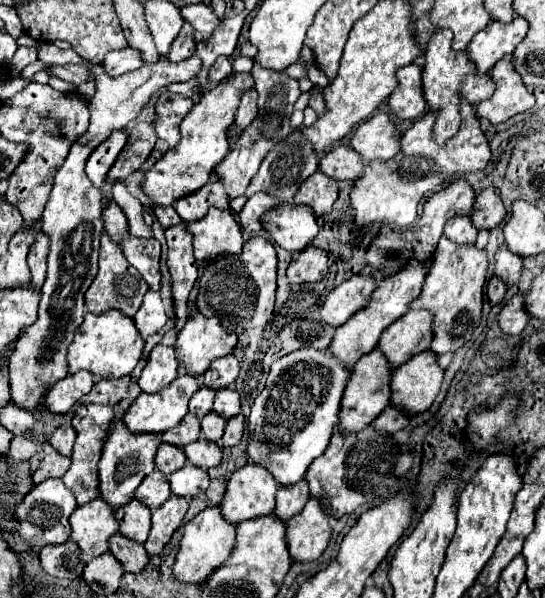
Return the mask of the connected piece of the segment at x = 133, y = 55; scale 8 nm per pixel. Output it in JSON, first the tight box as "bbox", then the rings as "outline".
{"bbox":[102,48,144,76],"outline":[[[124,48],[124,50],[116,50],[116,52],[108,52],[104,62],[102,62],[102,68],[106,74],[112,74],[112,76],[120,76],[124,72],[130,72],[130,70],[136,70],[144,64],[144,60],[140,58],[140,50],[132,50],[132,48]]]}

